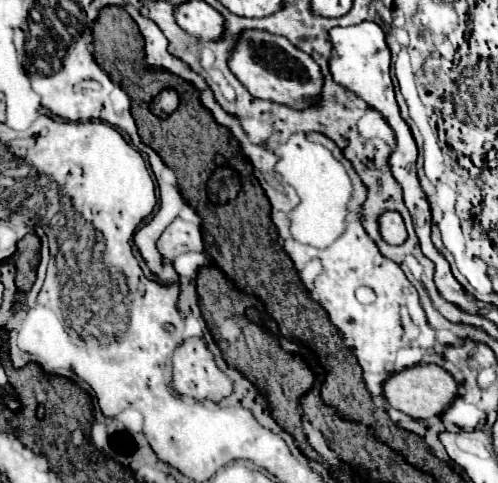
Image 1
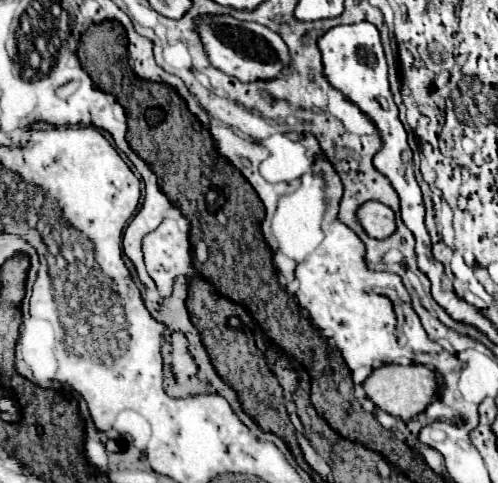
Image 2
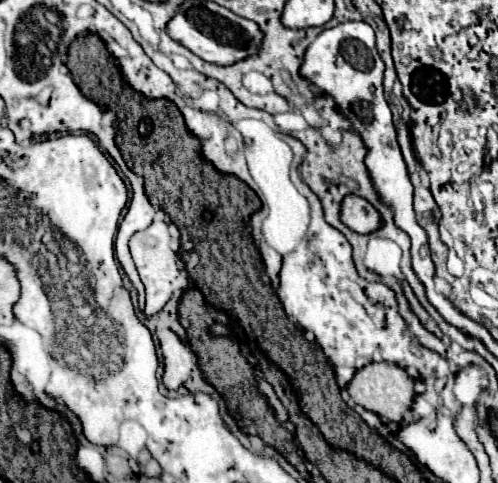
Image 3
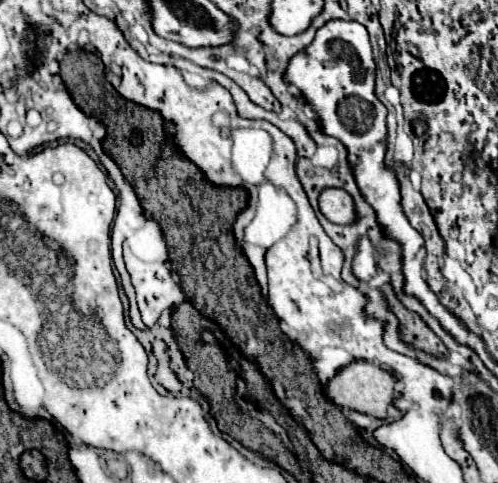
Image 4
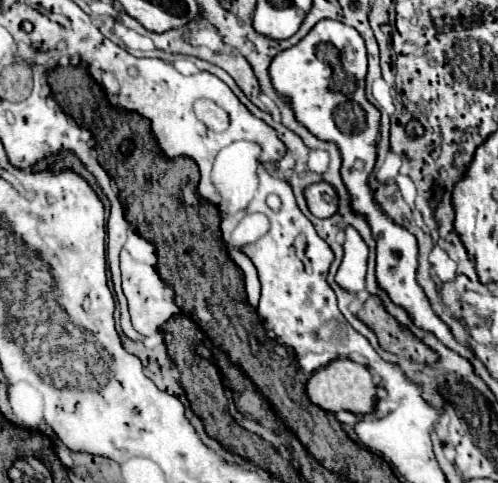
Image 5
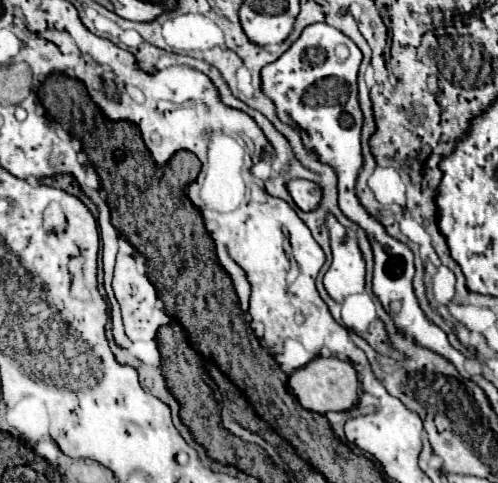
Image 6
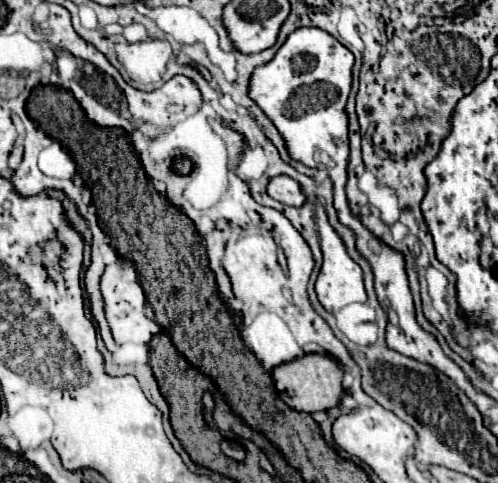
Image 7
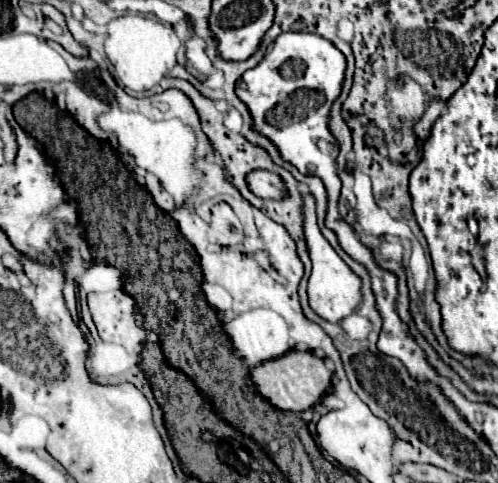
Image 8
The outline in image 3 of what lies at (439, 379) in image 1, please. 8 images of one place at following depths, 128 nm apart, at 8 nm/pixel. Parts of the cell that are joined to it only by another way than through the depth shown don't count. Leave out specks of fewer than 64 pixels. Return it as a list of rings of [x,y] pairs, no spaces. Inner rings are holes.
[[[372,362],[366,364],[364,368],[360,368],[356,372],[356,376],[348,382],[346,392],[350,394],[350,398],[360,404],[362,408],[378,414],[380,418],[386,418],[390,422],[400,422],[404,412],[410,410],[412,400],[414,400],[414,380],[408,376],[408,372],[396,364],[388,364],[388,362]]]

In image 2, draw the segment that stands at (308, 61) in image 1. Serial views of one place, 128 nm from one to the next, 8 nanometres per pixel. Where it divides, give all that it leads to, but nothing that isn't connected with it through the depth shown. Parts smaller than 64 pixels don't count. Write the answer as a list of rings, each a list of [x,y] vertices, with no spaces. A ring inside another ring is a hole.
[[[204,14],[198,16],[194,24],[210,64],[228,76],[236,76],[242,82],[276,78],[290,64],[290,54],[280,34],[258,22],[242,22],[226,14]]]

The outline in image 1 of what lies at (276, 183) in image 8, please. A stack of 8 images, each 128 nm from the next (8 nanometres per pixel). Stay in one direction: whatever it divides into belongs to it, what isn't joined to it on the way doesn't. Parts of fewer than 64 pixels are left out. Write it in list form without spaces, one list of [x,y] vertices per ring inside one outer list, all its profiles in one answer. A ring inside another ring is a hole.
[[[382,212],[380,220],[380,234],[388,244],[402,244],[406,240],[406,226],[398,212]]]

